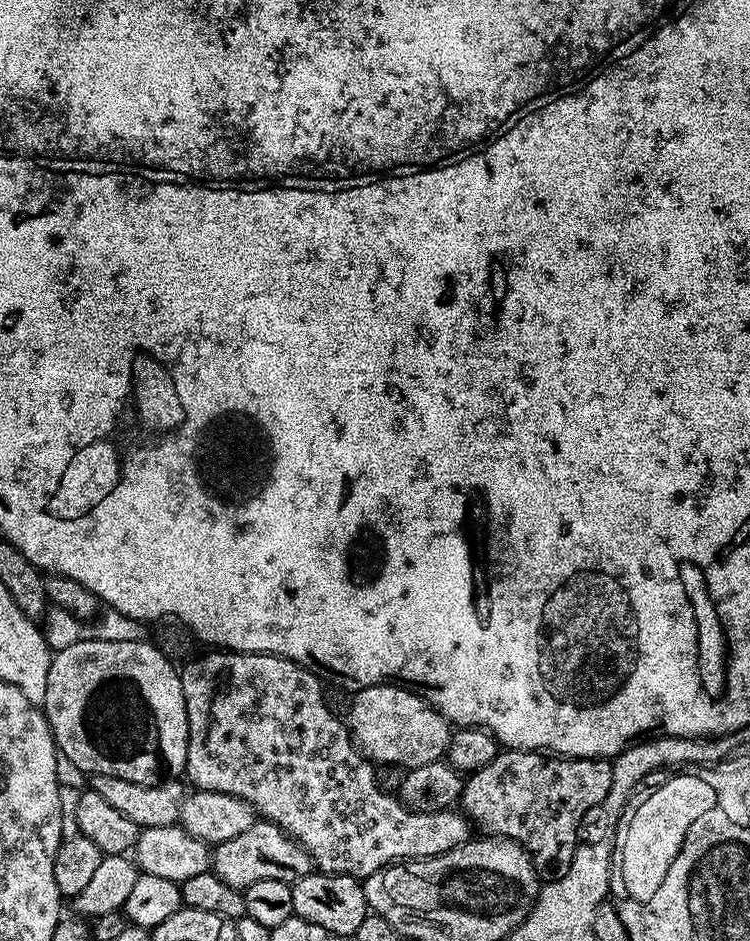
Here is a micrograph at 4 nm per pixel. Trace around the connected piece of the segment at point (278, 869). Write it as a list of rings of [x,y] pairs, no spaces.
[[[260,818],[250,826],[250,830],[238,834],[238,838],[215,845],[210,852],[210,868],[218,878],[222,878],[222,882],[243,890],[259,880],[301,880],[310,875],[314,865],[308,851],[297,840],[293,840],[278,825]]]

